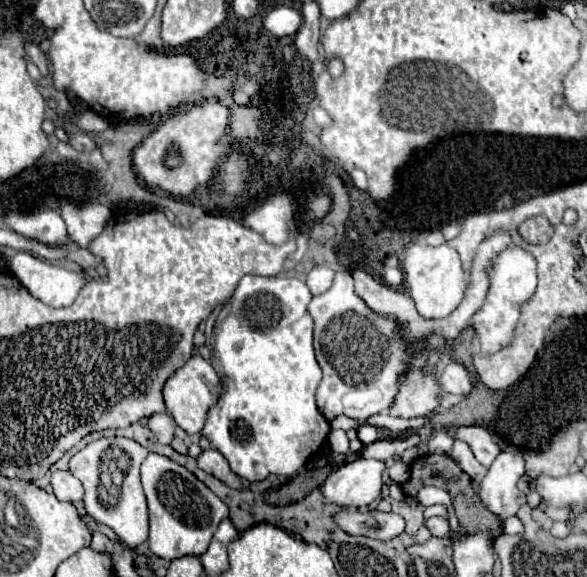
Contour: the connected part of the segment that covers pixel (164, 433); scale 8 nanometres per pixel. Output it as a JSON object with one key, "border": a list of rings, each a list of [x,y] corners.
{"border":[[[155,413],[149,417],[147,427],[153,431],[153,435],[157,437],[159,443],[169,445],[175,437],[175,423],[167,413]]]}

